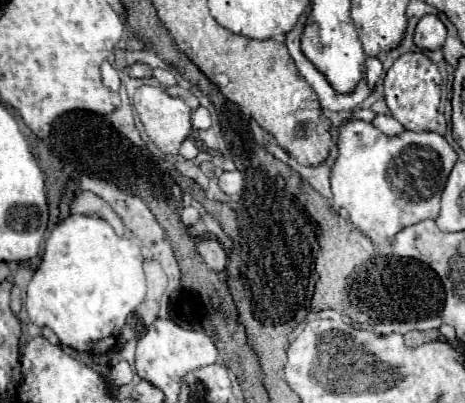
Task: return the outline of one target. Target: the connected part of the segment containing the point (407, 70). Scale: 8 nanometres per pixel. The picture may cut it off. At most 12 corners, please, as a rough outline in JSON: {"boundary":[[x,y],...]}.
{"boundary":[[423,51],[401,55],[383,87],[409,131],[445,135],[441,75]]}

